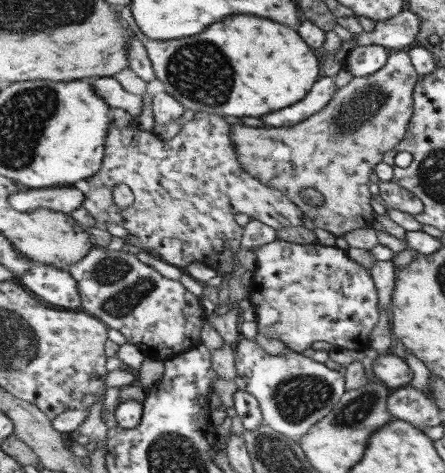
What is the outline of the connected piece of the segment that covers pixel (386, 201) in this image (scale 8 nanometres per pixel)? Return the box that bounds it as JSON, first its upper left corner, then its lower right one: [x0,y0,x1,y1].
[379,181,425,214]

